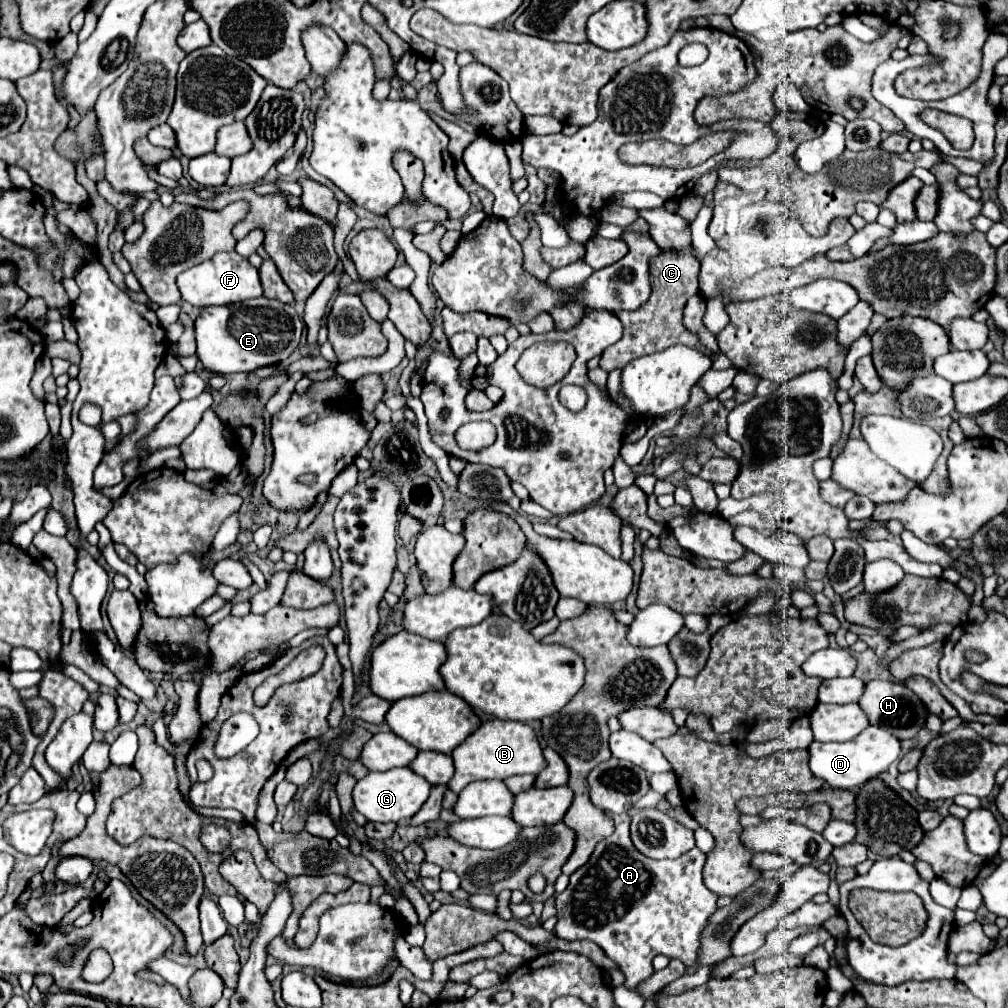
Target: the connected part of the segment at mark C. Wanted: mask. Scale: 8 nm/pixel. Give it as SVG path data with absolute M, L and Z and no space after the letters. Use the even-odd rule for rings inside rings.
M686 248L684 252L674 252L674 250L662 250L658 256L650 260L650 284L652 284L652 294L646 304L642 304L638 310L632 312L618 312L620 322L624 324L624 336L608 346L602 356L600 356L600 368L606 372L612 370L622 370L632 358L640 358L646 354L662 352L674 344L682 346L692 346L710 356L710 350L702 346L700 338L692 334L682 318L684 318L684 306L690 296L698 294L698 272L700 272L700 260L694 256L694 248Z

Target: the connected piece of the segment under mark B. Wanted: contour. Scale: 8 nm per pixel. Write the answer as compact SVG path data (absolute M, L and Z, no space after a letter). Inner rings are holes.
M498 718L484 722L472 736L468 736L468 740L452 752L452 760L456 764L456 774L448 786L456 794L460 794L464 786L476 780L506 780L516 774L538 774L546 768L546 760L534 728L524 722L504 722Z

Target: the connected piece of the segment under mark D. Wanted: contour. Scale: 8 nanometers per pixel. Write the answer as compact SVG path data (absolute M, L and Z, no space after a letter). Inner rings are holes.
M868 726L860 736L856 736L850 742L840 744L812 742L808 752L810 752L810 768L818 778L826 780L830 786L836 788L856 788L872 778L878 778L882 772L890 768L890 764L900 756L900 740L878 726Z

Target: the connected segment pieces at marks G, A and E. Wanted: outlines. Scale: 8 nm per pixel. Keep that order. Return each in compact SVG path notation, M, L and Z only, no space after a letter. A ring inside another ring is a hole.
M394 768L388 772L370 772L354 786L354 804L360 814L372 822L406 822L410 820L430 796L430 784L412 768Z
M614 832L596 844L590 860L570 876L568 888L554 894L554 904L558 910L558 924L554 932L562 940L588 938L596 942L608 958L618 962L619 969L630 979L631 985L628 983L626 988L631 990L635 984L637 986L654 974L652 958L658 954L678 958L686 964L686 968L694 968L698 964L700 936L708 924L708 918L718 910L716 894L702 882L704 862L706 854L698 848L692 848L674 860L648 860L646 856L640 856L636 848L632 848L630 832Z
M264 296L228 306L208 306L194 322L196 352L202 364L216 374L252 372L284 362L298 348L302 326L302 318L290 304Z

